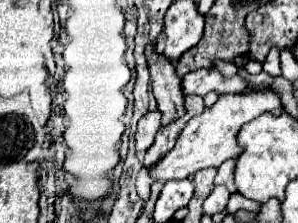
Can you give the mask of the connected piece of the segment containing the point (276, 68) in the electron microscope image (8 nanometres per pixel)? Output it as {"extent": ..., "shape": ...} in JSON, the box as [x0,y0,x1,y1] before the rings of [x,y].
{"extent":[264,49,282,77],"shape":[[[278,49],[268,53],[268,57],[266,57],[266,61],[264,61],[264,71],[266,71],[268,75],[272,75],[272,77],[280,77],[280,75],[282,75],[282,73],[280,73],[280,51],[278,51]]]}

